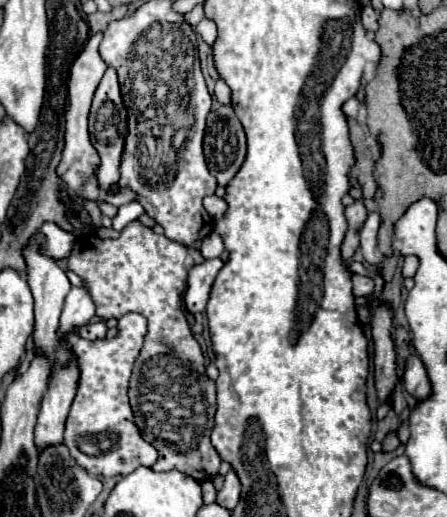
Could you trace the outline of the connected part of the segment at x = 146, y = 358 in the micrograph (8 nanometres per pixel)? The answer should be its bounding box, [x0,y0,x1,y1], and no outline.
[68,221,222,481]

